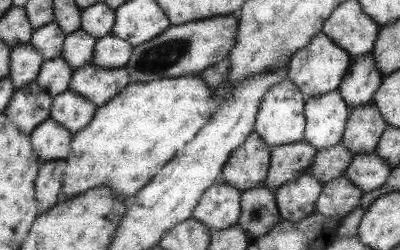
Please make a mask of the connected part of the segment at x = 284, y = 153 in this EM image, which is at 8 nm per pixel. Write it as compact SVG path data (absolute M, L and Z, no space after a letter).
M300 139L299 142L274 146L270 149L269 167L263 186L273 191L288 181L307 172L312 164L315 149Z

